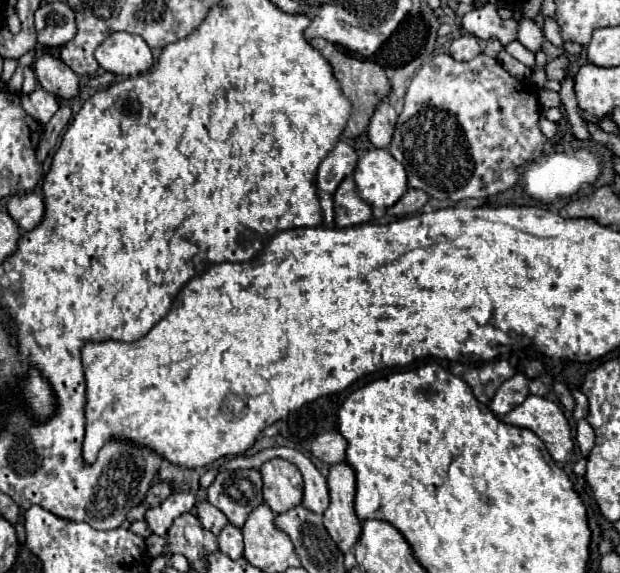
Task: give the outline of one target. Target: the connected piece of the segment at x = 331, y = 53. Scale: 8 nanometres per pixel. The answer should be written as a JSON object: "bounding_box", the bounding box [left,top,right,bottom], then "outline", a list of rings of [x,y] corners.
{"bounding_box":[310,38,392,138],"outline":[[[312,38],[310,44],[314,48],[318,48],[322,52],[322,56],[332,64],[334,68],[334,74],[340,82],[340,88],[344,92],[344,96],[352,102],[352,116],[350,116],[350,122],[344,130],[344,136],[346,138],[358,138],[360,134],[364,134],[368,130],[368,124],[376,112],[376,106],[378,102],[386,100],[386,96],[392,92],[392,84],[390,80],[386,78],[386,72],[382,66],[370,62],[370,60],[360,60],[360,58],[354,58],[350,54],[346,54],[344,50],[340,50],[338,46],[334,46],[332,42],[326,42],[324,38]]]}

